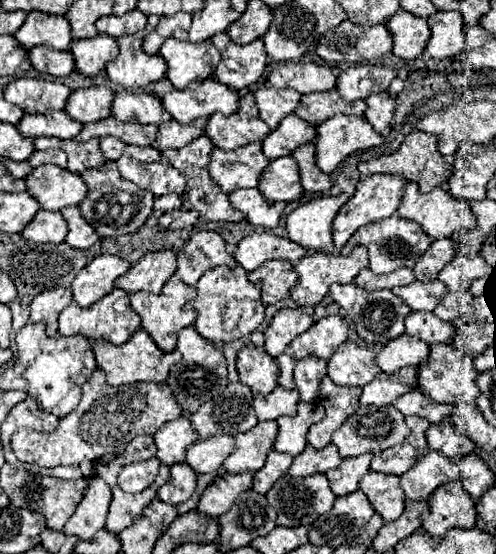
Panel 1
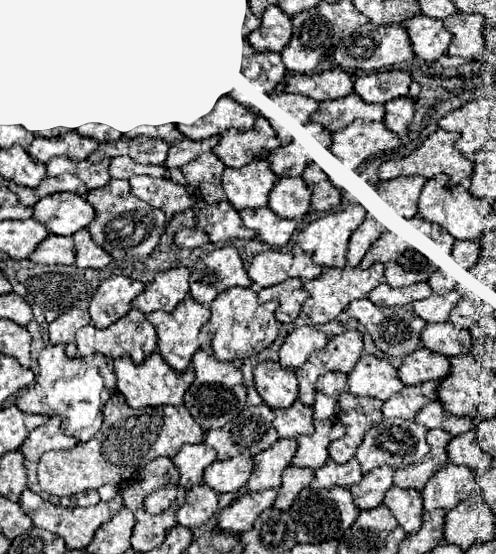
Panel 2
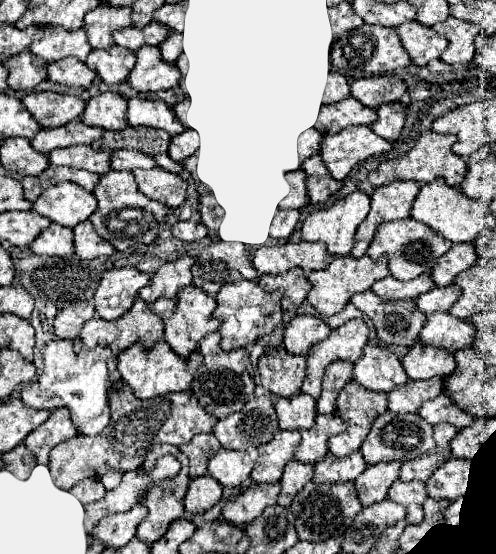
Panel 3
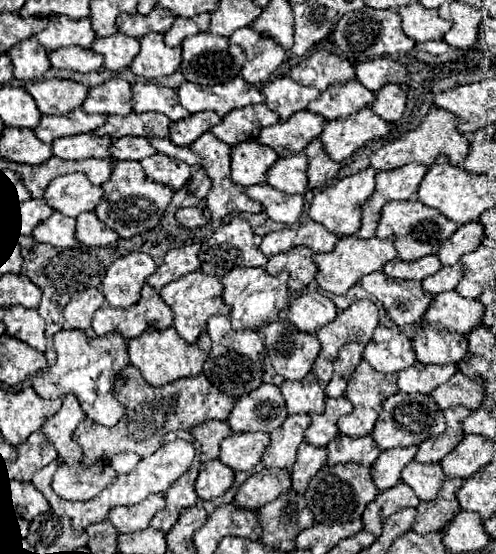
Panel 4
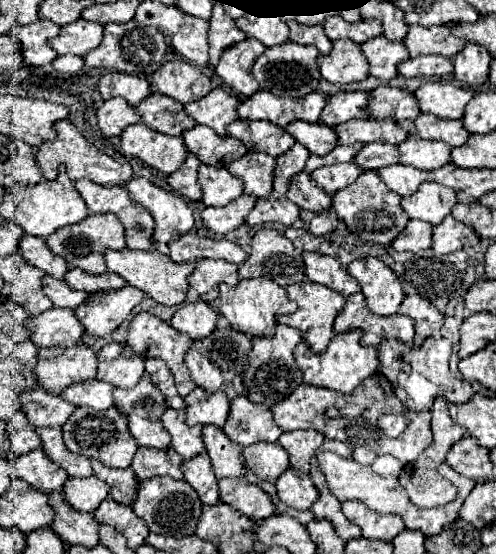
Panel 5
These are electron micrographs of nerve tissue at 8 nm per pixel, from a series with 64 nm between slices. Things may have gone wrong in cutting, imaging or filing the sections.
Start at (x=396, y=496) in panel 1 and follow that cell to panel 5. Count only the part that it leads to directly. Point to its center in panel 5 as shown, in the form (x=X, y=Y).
(x=84, y=495)

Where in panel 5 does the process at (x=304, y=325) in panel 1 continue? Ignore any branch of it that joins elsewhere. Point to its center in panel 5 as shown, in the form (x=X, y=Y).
(x=198, y=319)

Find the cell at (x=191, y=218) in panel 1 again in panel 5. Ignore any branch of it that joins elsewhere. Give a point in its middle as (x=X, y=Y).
(x=326, y=222)

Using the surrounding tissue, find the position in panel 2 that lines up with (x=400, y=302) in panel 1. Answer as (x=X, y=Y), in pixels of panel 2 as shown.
(x=418, y=318)

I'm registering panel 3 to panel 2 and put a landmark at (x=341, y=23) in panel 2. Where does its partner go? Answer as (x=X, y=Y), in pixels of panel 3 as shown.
(x=338, y=27)

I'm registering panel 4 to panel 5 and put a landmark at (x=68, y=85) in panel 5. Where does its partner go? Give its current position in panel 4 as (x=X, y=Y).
(x=431, y=68)

